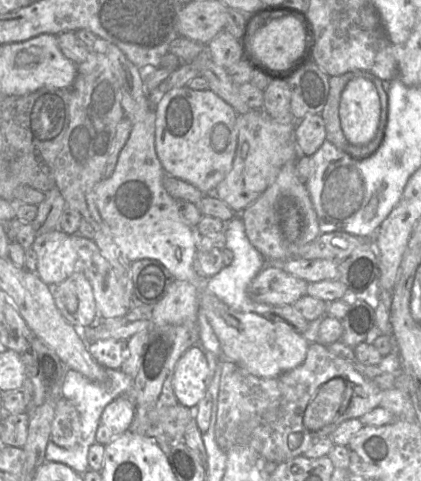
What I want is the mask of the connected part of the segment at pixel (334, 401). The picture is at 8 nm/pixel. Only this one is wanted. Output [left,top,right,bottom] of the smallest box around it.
[304,377,346,431]

